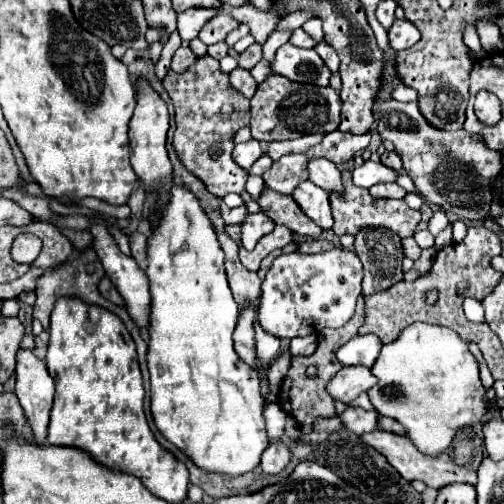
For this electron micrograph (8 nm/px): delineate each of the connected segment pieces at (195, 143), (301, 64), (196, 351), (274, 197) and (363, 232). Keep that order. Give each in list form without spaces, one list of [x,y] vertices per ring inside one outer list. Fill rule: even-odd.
[[[210,55],[198,57],[196,63],[184,73],[170,71],[164,79],[164,89],[170,95],[176,111],[176,131],[172,145],[182,165],[194,173],[216,197],[242,193],[248,171],[234,163],[232,139],[238,129],[250,123],[250,101],[230,85],[228,73],[224,73],[220,63]]]
[[[286,43],[276,51],[272,71],[296,83],[310,83],[320,87],[328,87],[332,75],[314,49],[300,49],[292,43]]]
[[[180,185],[172,187],[172,201],[164,209],[164,217],[148,237],[148,269],[146,273],[138,263],[122,255],[118,245],[108,233],[102,219],[94,219],[90,233],[94,235],[94,251],[100,257],[106,275],[124,299],[124,307],[132,321],[140,327],[148,327],[150,293],[152,293],[152,315],[150,315],[150,343],[148,343],[148,369],[150,369],[150,393],[152,393],[152,419],[158,431],[180,451],[184,451],[196,467],[210,473],[224,473],[238,477],[258,467],[260,455],[268,447],[270,439],[264,425],[266,401],[260,397],[260,379],[254,369],[244,365],[232,347],[232,331],[238,319],[238,303],[224,273],[224,253],[216,239],[214,227],[200,207],[198,199]]]
[[[264,189],[258,199],[258,205],[276,225],[284,225],[302,237],[316,239],[324,231],[302,213],[302,209],[290,195],[280,195],[272,189]]]
[[[364,227],[354,237],[354,249],[364,265],[364,295],[390,289],[404,279],[402,241],[384,227]]]

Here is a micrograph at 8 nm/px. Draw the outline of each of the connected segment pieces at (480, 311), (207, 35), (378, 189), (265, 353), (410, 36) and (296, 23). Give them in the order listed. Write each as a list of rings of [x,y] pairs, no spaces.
[[[470,297],[464,299],[464,313],[466,313],[466,317],[468,317],[470,321],[474,321],[474,323],[482,323],[482,321],[485,320],[484,307],[482,307],[480,301],[476,301],[476,299],[470,299]]]
[[[218,13],[216,17],[212,17],[200,31],[200,39],[206,43],[206,45],[214,45],[222,39],[226,39],[226,35],[236,29],[240,23],[230,15],[230,13]]]
[[[380,183],[380,185],[374,185],[370,189],[370,195],[372,197],[382,197],[382,199],[404,199],[406,191],[396,183]]]
[[[256,321],[256,351],[258,351],[258,363],[264,365],[264,363],[270,363],[278,357],[280,353],[280,341],[276,337],[270,337],[262,327],[260,323]]]
[[[396,19],[388,29],[388,43],[394,51],[410,49],[418,41],[420,41],[420,33],[408,19]]]
[[[294,11],[294,13],[286,15],[284,19],[280,19],[278,29],[298,29],[298,27],[302,27],[312,17],[316,17],[316,15],[308,13],[308,11]]]

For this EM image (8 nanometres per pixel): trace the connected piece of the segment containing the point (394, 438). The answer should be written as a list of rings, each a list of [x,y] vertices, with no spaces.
[[[374,431],[374,433],[366,433],[362,435],[362,441],[370,447],[374,447],[376,451],[380,451],[388,463],[406,479],[406,481],[424,481],[428,487],[432,489],[442,489],[444,485],[450,485],[450,483],[470,483],[470,485],[476,485],[476,465],[466,465],[466,467],[458,467],[452,457],[448,453],[442,453],[438,457],[428,457],[428,455],[422,455],[414,445],[412,441],[408,441],[406,435],[396,435],[396,433],[388,433],[388,431]]]

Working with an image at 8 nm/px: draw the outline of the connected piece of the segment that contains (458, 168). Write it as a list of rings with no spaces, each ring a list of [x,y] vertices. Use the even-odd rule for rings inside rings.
[[[386,99],[376,111],[376,123],[382,141],[394,143],[396,153],[402,157],[404,171],[412,177],[426,201],[458,215],[462,221],[482,223],[486,219],[494,199],[492,181],[502,171],[498,151],[488,149],[482,139],[472,139],[464,129],[434,129],[418,111],[418,103]]]

